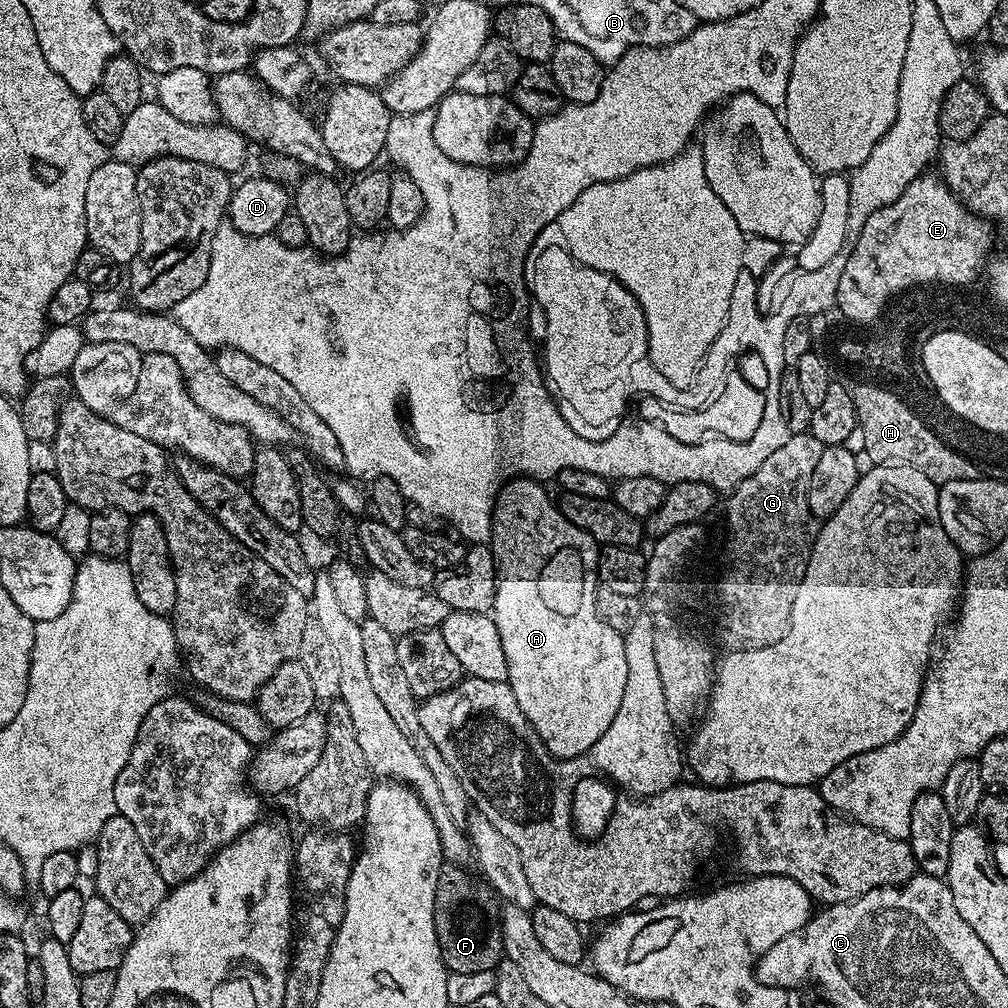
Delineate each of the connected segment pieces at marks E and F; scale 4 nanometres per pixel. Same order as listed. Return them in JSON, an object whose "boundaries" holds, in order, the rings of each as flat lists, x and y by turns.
{"boundaries":[[[928,170,914,178,894,202,883,204,862,226,854,238,846,266,840,280,834,286,834,304,840,307,843,319,868,319,876,315,889,292,894,292,901,285,912,284,916,280,942,279,967,280,972,276,973,268,979,264,979,254,987,247,988,235,994,228,985,217,977,216,957,198,935,171]],[[445,863,438,874,438,886,434,890,434,930,438,934,438,950,449,972,478,974,478,970,493,971,505,959,502,930,497,916,498,900,491,888,483,883,475,884,463,867]]]}

